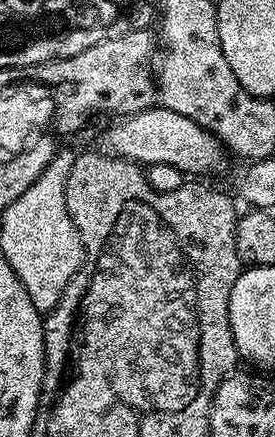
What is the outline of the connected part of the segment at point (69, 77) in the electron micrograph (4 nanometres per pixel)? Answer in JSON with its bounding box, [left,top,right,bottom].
[22,27,158,132]

